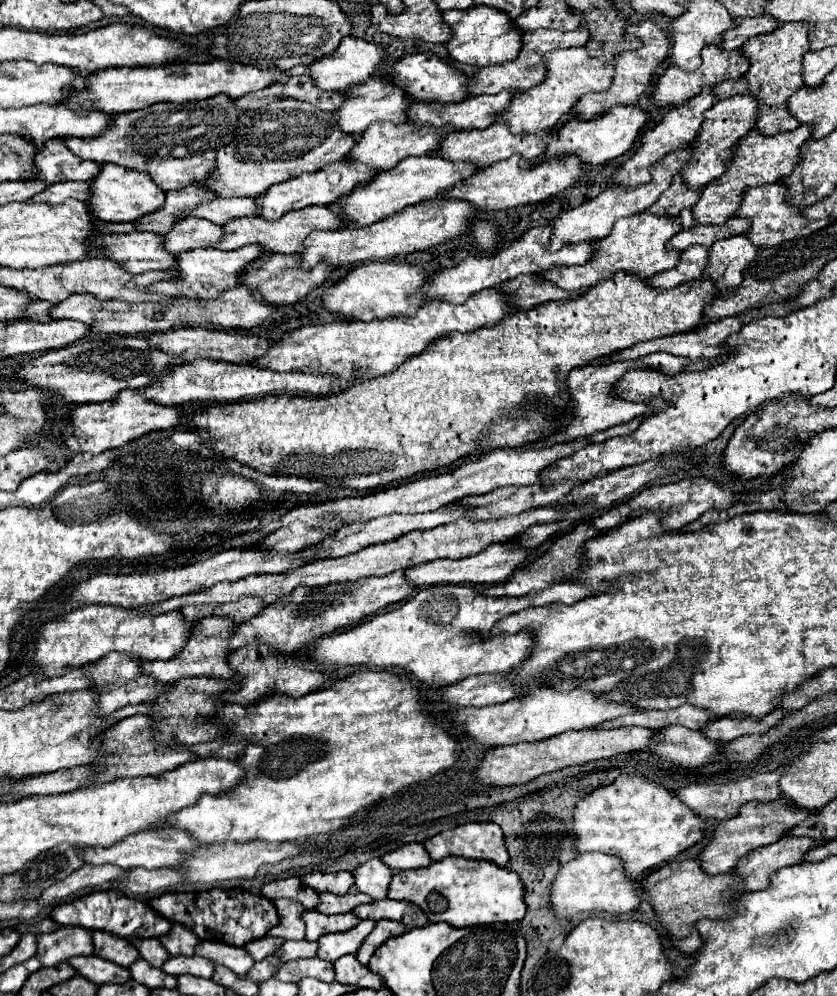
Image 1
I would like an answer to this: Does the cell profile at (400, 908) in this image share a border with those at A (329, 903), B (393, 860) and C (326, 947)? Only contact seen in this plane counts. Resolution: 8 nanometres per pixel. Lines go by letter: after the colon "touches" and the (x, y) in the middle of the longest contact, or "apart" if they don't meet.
A: touches (362, 903)
B: apart
C: touches (368, 919)

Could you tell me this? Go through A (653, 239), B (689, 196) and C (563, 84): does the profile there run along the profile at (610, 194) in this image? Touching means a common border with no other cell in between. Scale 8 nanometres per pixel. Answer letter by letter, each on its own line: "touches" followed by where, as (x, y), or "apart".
A: touches (619, 219)
B: touches (665, 189)
C: apart

